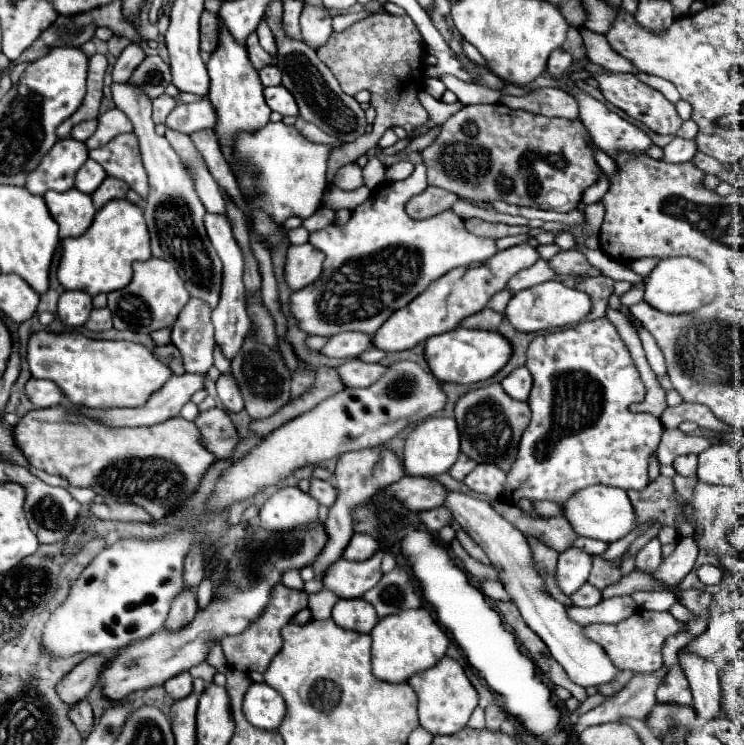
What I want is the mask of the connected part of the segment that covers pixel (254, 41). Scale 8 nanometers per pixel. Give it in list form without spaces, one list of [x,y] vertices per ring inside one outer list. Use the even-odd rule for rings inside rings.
[[[251,33],[249,39],[247,39],[247,53],[249,53],[249,61],[251,65],[261,71],[261,67],[267,67],[273,63],[273,57],[259,45],[259,39],[257,39],[257,33]]]

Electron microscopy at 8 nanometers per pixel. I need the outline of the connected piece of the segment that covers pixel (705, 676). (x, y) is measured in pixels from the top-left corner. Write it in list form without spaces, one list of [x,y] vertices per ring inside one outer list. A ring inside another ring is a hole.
[[[685,653],[681,655],[681,667],[693,691],[693,709],[697,717],[707,721],[725,715],[721,707],[721,681],[719,673],[715,673],[715,665],[699,655]]]

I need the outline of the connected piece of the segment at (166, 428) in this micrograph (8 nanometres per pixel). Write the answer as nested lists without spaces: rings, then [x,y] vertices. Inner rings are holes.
[[[59,405],[35,409],[21,417],[15,439],[33,467],[65,477],[71,487],[87,487],[105,499],[139,505],[157,521],[181,507],[197,491],[209,467],[217,463],[217,457],[201,443],[197,425],[183,417],[151,427],[113,429]]]

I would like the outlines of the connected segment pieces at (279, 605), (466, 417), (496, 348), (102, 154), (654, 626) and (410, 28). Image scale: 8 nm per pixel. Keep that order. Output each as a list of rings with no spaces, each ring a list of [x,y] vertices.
[[[277,583],[277,587],[273,587],[273,599],[269,599],[269,607],[265,607],[265,615],[261,615],[261,619],[255,619],[253,623],[249,623],[249,627],[241,635],[229,635],[221,641],[229,667],[243,671],[243,673],[253,673],[253,671],[263,673],[269,667],[271,659],[281,649],[281,643],[283,643],[281,629],[291,621],[291,617],[297,611],[305,609],[307,603],[309,603],[309,595],[305,591],[289,589],[281,583]]]
[[[499,383],[473,389],[455,403],[455,421],[461,433],[461,451],[477,463],[495,463],[503,471],[509,471],[517,455],[521,433],[529,425],[531,411],[523,401],[511,399]]]
[[[457,327],[453,331],[433,335],[425,341],[425,361],[433,375],[443,383],[479,383],[493,377],[511,357],[509,341],[497,331],[479,331]]]
[[[123,133],[117,135],[111,143],[105,147],[89,151],[89,157],[95,159],[109,177],[121,179],[133,189],[135,193],[145,197],[149,195],[149,185],[147,185],[147,173],[141,163],[141,153],[139,153],[139,143],[135,133]]]
[[[637,609],[631,617],[621,623],[591,623],[585,627],[585,635],[593,637],[601,647],[605,647],[607,655],[619,669],[629,669],[633,673],[655,671],[663,665],[663,643],[669,635],[677,635],[685,631],[687,625],[677,621],[669,611],[645,611]]]
[[[385,11],[369,15],[369,17],[353,23],[351,27],[347,27],[341,33],[333,33],[329,37],[329,41],[317,51],[317,55],[331,69],[331,73],[335,75],[335,79],[339,81],[341,89],[347,95],[355,97],[361,89],[369,89],[371,105],[377,111],[377,119],[373,123],[371,133],[361,135],[359,139],[349,143],[345,149],[335,147],[331,151],[329,163],[327,163],[329,183],[339,167],[353,163],[359,155],[373,149],[379,143],[381,135],[387,131],[387,127],[399,125],[407,131],[409,137],[413,137],[415,129],[429,121],[429,113],[415,99],[415,81],[421,81],[421,77],[423,77],[421,33],[417,31],[417,27],[413,25],[413,21],[407,15],[397,17],[397,15],[389,15]]]

